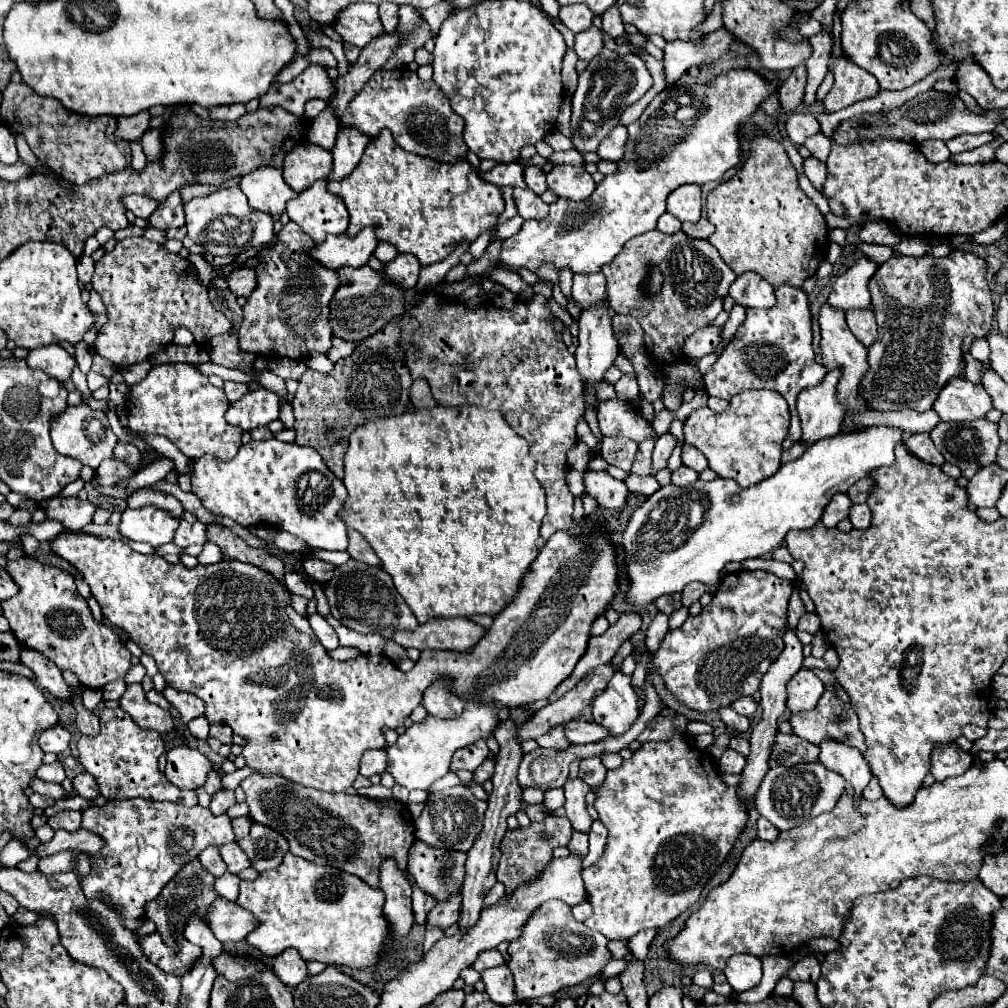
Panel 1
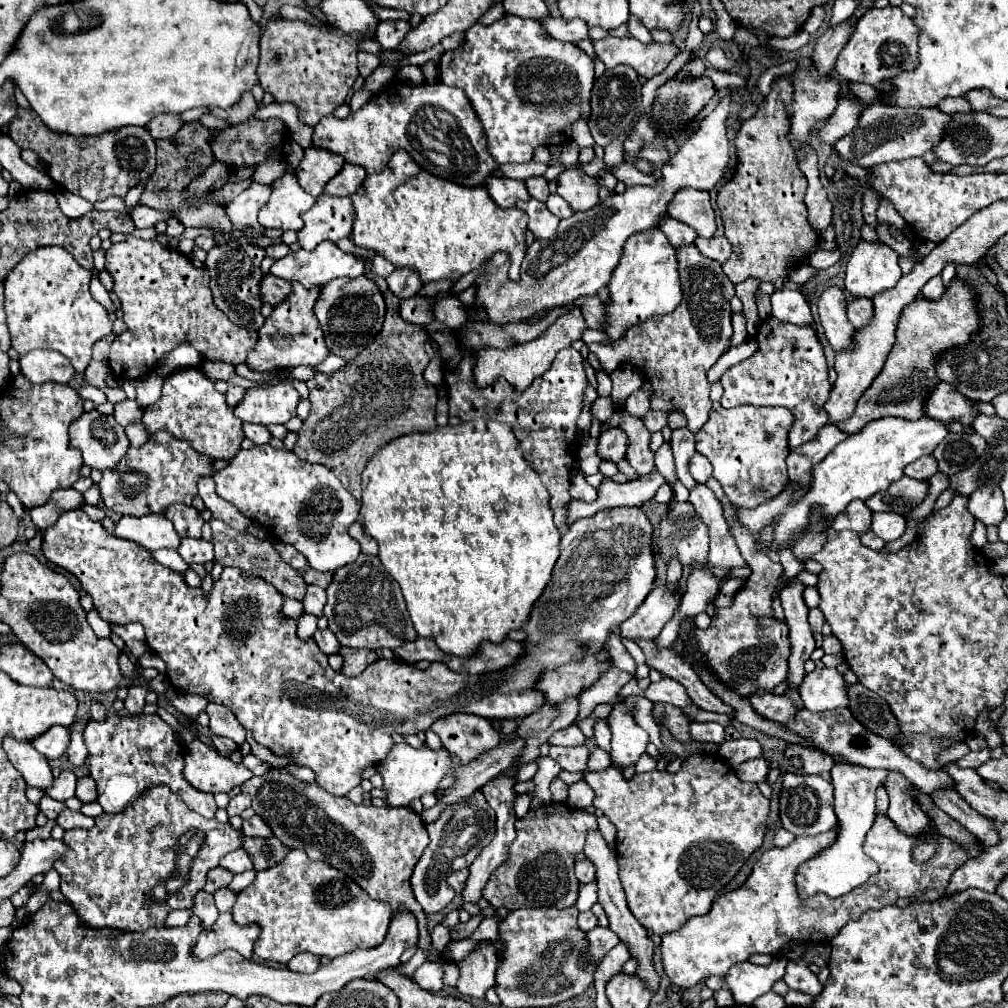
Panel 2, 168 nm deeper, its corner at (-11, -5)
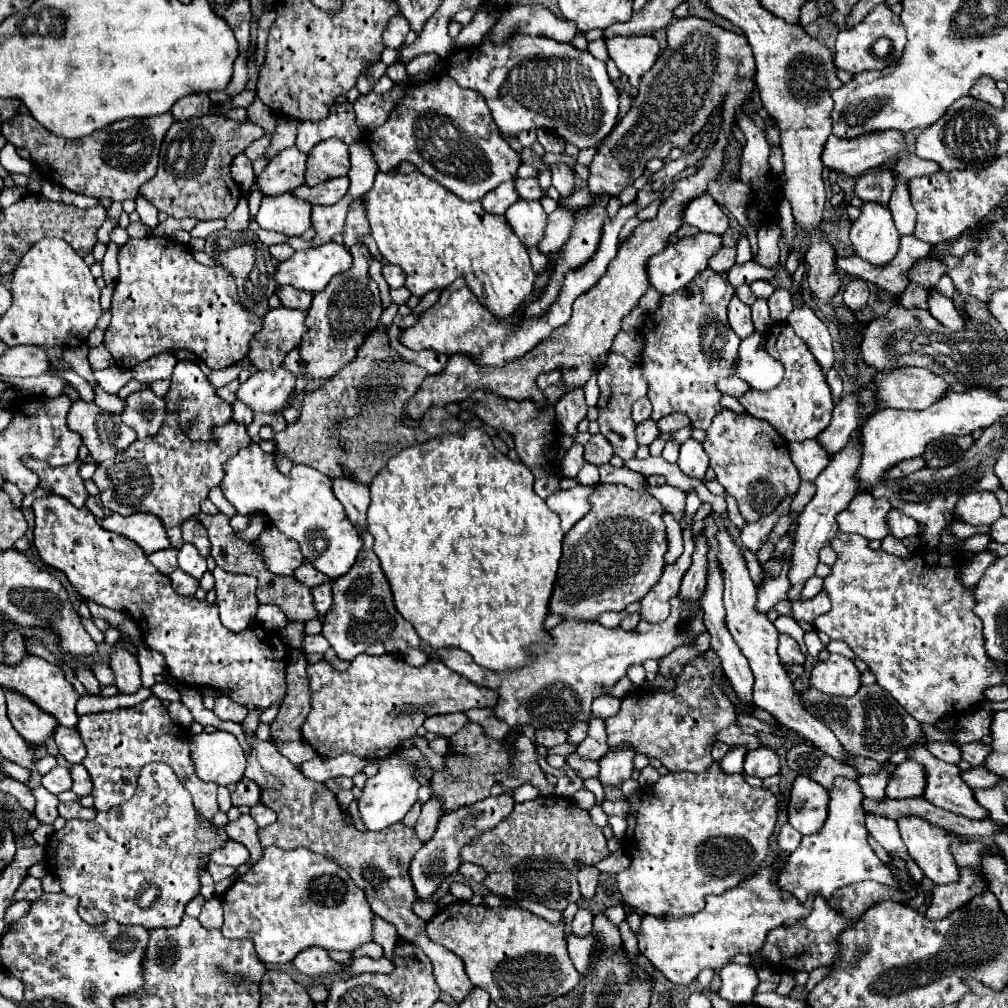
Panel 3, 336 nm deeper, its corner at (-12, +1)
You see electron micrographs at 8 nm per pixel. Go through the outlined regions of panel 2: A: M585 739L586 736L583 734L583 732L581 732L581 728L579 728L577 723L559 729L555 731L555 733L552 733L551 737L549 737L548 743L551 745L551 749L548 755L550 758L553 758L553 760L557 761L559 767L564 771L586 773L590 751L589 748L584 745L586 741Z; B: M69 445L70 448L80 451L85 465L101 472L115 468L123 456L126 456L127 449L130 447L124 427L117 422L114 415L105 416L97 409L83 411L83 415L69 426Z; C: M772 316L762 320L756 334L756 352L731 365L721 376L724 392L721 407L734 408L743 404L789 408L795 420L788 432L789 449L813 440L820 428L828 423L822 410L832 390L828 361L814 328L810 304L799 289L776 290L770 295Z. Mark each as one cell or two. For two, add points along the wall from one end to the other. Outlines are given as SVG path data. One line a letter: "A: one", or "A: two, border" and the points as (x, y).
A: two, border (551, 745), (567, 745), (583, 745)
B: one
C: two, border (772, 314), (775, 318), (797, 323), (800, 326), (813, 327)

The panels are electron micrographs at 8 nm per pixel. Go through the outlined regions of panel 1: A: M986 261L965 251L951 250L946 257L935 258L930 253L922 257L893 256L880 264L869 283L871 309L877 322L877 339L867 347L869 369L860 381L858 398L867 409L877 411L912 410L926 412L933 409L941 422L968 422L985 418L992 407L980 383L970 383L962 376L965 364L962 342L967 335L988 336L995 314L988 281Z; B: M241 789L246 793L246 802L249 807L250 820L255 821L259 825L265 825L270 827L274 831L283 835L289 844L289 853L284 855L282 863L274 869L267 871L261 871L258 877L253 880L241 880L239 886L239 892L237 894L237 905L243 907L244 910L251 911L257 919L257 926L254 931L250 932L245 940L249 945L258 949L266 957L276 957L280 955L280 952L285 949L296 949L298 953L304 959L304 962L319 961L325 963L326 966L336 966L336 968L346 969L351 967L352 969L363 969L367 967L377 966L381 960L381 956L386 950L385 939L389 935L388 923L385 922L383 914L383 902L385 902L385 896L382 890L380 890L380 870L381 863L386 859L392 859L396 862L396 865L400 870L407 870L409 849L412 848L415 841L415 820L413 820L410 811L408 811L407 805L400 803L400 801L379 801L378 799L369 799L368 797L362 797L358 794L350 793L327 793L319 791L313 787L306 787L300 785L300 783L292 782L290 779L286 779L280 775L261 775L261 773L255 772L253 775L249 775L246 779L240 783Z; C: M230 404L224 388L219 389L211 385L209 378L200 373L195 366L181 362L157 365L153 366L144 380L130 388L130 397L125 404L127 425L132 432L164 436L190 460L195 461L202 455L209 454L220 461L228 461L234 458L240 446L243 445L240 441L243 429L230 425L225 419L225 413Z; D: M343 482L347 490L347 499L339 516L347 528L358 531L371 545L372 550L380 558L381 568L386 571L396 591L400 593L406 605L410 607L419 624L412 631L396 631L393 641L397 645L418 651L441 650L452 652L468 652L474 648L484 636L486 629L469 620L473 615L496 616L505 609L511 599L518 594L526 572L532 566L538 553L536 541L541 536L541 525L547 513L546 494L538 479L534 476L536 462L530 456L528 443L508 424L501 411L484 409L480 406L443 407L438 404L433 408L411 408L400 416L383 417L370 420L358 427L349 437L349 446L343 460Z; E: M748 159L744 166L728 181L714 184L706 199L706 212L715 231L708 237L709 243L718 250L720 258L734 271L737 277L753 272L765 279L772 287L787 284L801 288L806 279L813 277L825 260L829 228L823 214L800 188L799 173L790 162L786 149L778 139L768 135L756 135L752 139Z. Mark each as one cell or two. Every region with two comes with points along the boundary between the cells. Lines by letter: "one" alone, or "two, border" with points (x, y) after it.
A: two, border (961, 375), (950, 378), (945, 383), (937, 394), (931, 408)
B: two, border (289, 852), (311, 860), (316, 864), (334, 866), (345, 870), (370, 886), (378, 888)
C: one
D: two, border (468, 620), (461, 616), (433, 617), (419, 624)
E: one

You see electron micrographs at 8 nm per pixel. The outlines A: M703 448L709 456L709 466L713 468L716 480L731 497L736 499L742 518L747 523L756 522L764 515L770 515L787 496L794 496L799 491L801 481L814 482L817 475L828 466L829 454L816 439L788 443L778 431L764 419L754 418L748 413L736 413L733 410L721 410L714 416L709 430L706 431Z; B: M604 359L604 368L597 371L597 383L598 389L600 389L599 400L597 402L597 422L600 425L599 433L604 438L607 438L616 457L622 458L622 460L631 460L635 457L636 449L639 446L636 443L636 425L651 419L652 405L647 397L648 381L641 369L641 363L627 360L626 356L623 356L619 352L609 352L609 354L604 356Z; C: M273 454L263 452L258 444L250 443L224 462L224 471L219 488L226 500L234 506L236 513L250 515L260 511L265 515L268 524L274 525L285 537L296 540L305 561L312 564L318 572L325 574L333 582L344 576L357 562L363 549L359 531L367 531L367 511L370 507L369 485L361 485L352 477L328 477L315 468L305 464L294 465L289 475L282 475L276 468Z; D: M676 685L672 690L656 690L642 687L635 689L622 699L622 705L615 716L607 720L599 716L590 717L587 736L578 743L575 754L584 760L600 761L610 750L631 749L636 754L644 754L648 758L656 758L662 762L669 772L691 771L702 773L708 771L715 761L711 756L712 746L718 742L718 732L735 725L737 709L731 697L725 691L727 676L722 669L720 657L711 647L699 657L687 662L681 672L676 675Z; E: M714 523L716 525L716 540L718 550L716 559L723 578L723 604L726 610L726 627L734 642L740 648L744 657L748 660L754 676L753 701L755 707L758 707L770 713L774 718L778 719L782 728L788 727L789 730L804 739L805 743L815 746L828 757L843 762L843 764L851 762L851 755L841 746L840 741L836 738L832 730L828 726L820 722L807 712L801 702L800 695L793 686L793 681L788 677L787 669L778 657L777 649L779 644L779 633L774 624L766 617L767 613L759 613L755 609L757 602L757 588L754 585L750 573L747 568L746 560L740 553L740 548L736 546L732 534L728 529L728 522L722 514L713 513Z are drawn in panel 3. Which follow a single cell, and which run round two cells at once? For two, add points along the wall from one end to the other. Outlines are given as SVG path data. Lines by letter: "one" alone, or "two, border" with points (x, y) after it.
A: two, border (789, 443), (786, 447), (801, 480)
B: two, border (646, 397), (640, 397), (630, 407), (631, 419), (636, 424)
C: two, border (330, 477), (331, 492), (342, 505), (346, 517), (359, 530)
D: two, border (605, 720), (606, 743), (610, 749)
E: one

